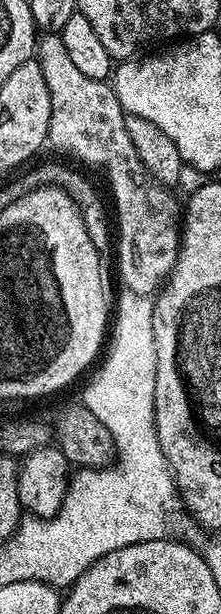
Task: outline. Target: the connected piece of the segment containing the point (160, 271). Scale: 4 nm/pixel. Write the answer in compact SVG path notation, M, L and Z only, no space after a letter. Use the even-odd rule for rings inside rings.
M47 32L37 37L36 59L44 70L44 82L48 82L48 98L52 102L46 135L49 147L71 156L66 157L71 161L79 160L74 161L79 165L99 168L106 175L106 180L110 183L110 196L114 199L112 212L116 217L116 261L118 260L118 276L122 279L121 287L127 292L153 297L169 280L176 266L180 243L180 204L174 201L174 196L170 193L173 191L167 185L152 179L146 172L144 162L140 162L140 154L136 154L136 146L132 146L132 138L128 138L127 115L122 111L113 87L109 83L85 76L72 62L59 33Z

